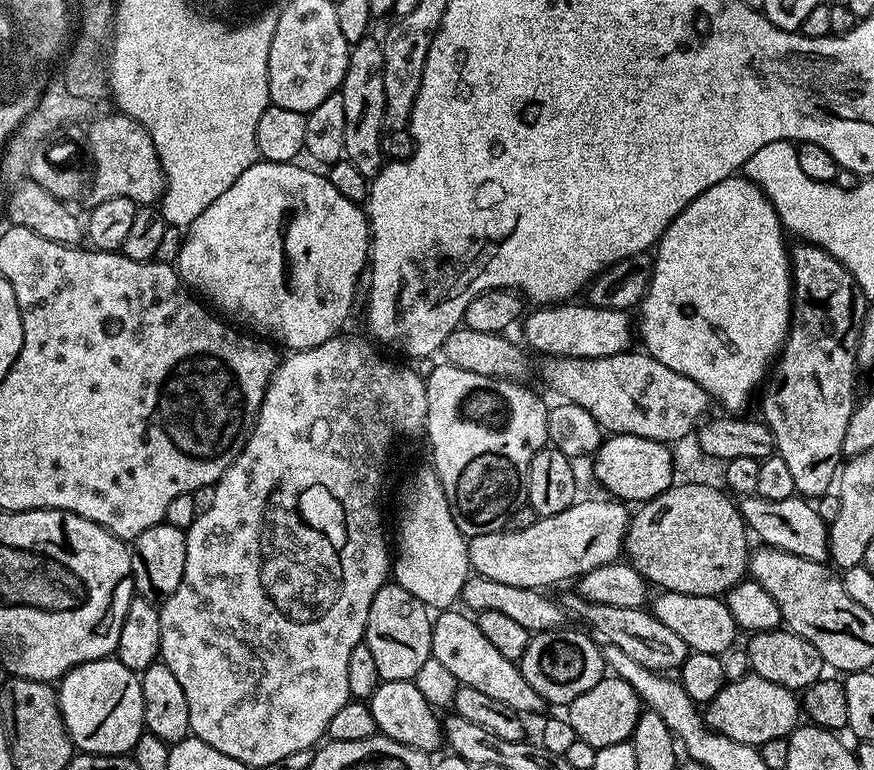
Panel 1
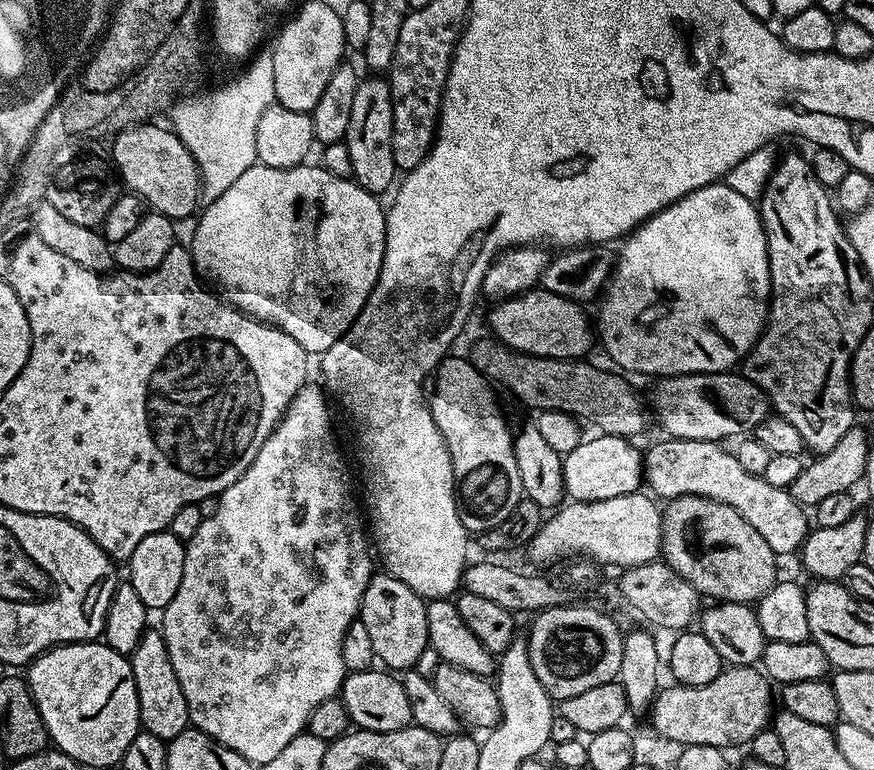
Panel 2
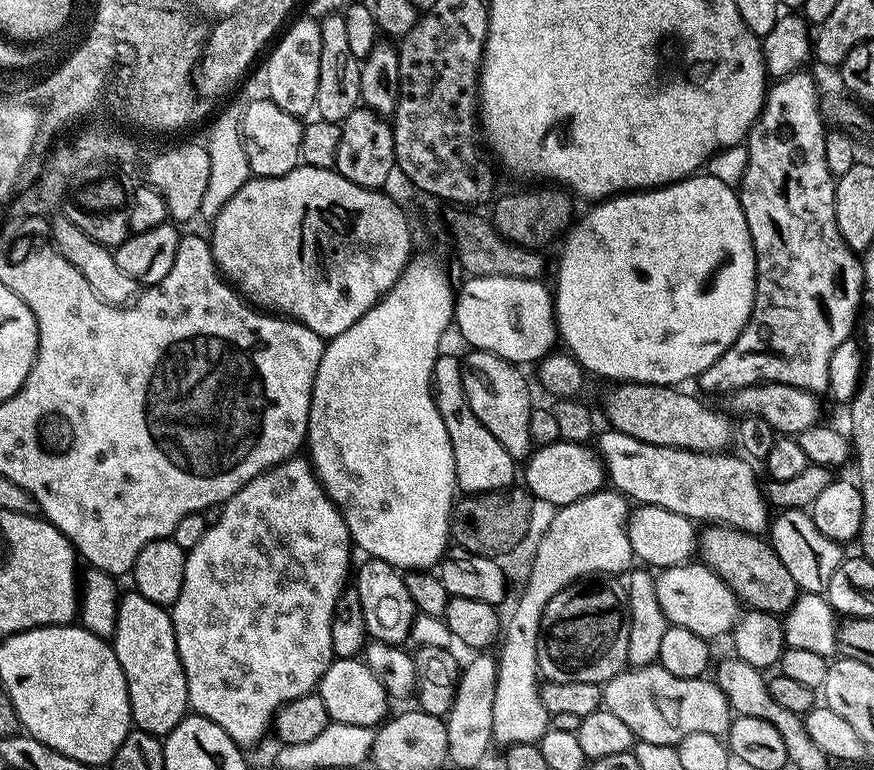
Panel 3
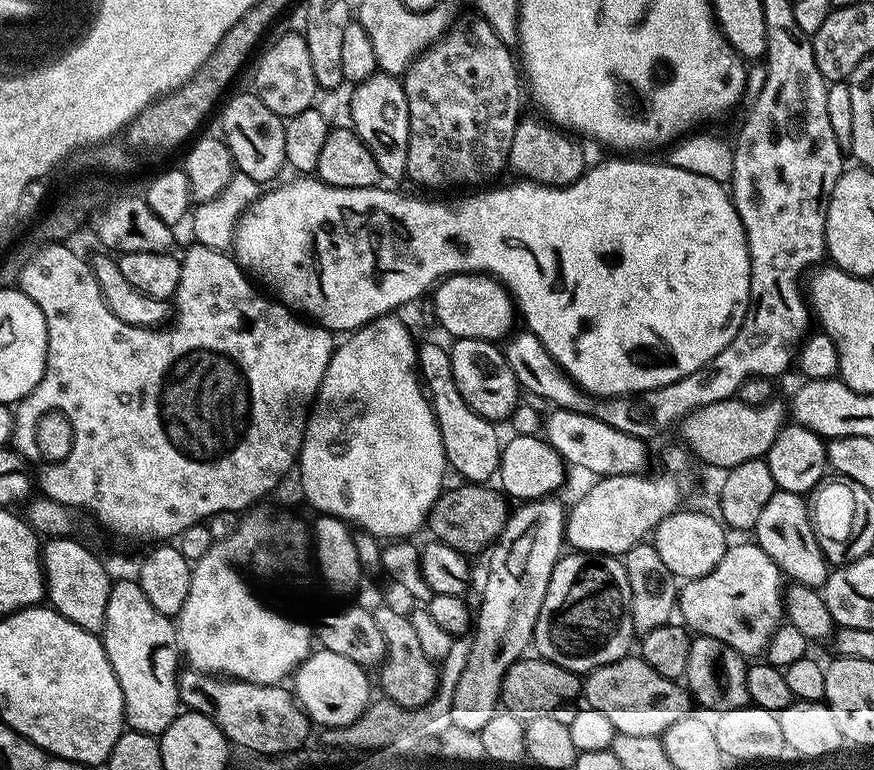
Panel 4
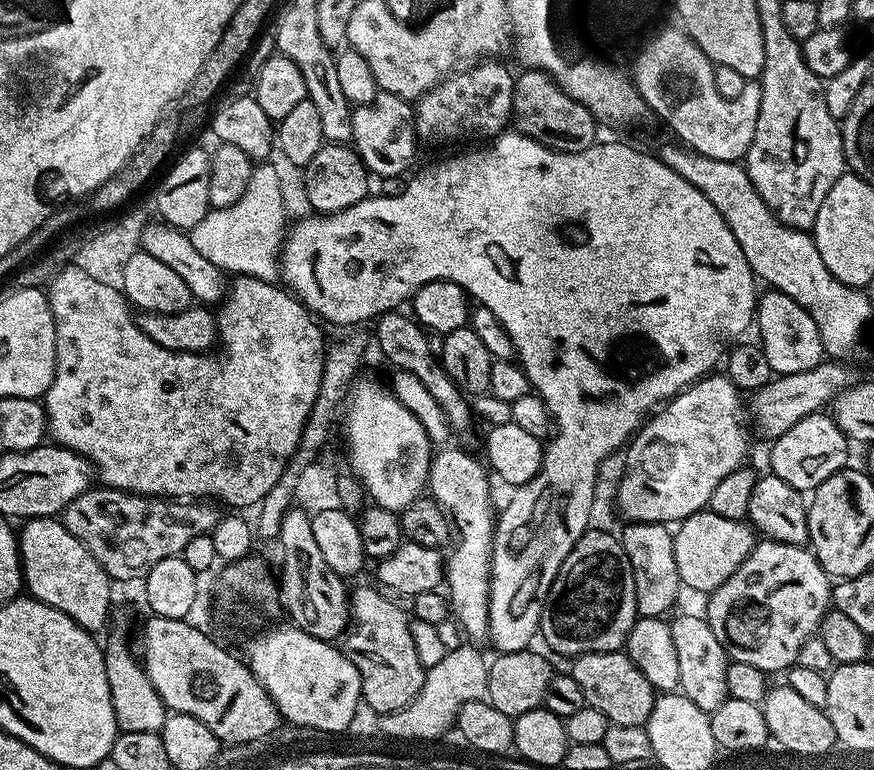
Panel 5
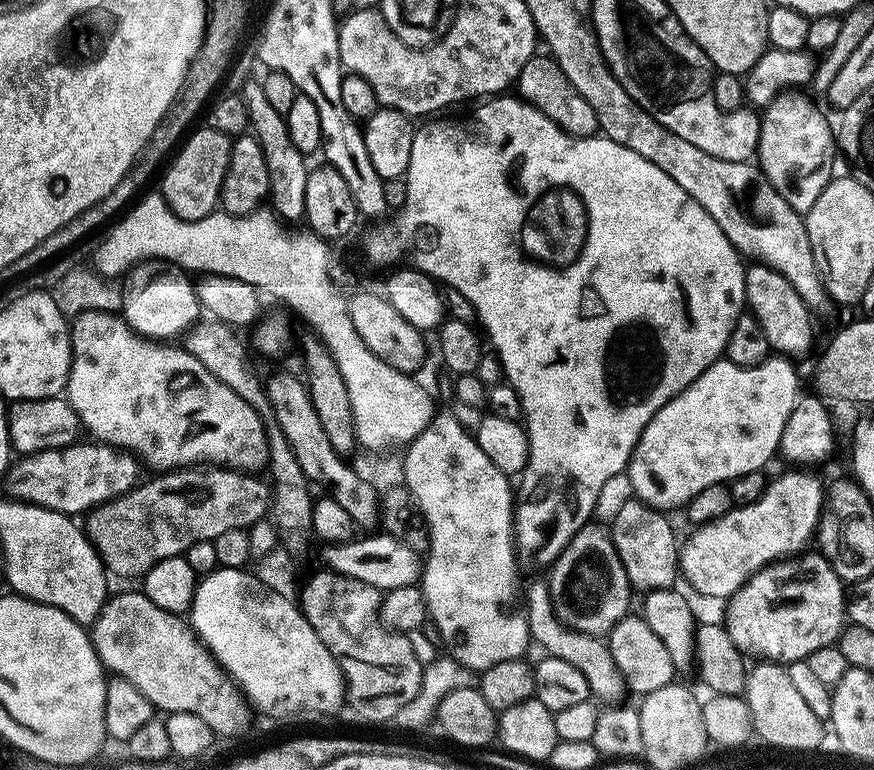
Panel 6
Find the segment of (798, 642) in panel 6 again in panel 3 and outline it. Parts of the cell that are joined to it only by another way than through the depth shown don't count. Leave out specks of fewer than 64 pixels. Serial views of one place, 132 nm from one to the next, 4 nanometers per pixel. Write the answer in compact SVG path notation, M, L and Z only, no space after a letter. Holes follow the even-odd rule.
M699 562L662 568L655 573L658 606L666 614L669 625L677 624L705 638L727 637L742 615L742 605L737 596L726 586L724 579Z

